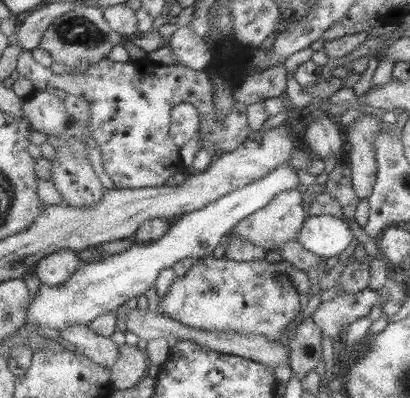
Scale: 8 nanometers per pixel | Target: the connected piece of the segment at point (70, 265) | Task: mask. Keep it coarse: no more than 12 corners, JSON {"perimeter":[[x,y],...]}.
{"perimeter":[[60,250],[38,262],[43,284],[60,286],[81,267],[76,250]]}

